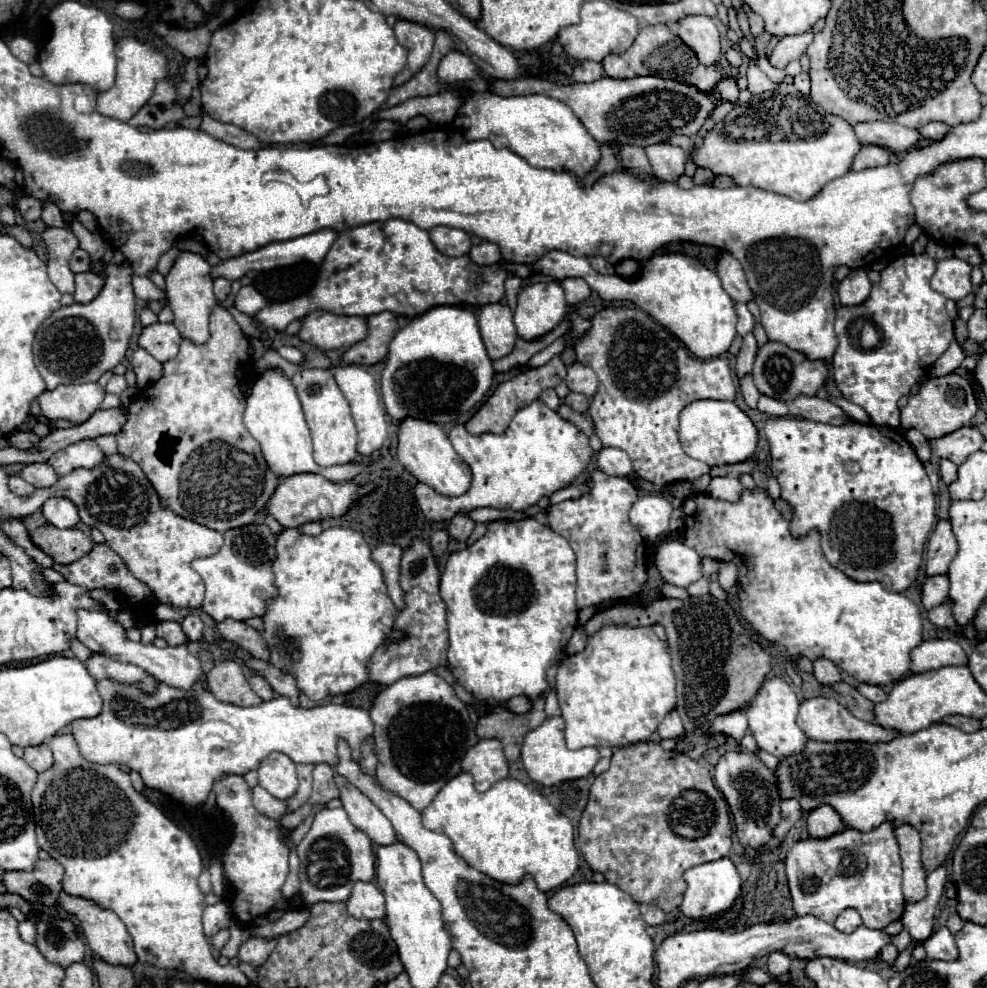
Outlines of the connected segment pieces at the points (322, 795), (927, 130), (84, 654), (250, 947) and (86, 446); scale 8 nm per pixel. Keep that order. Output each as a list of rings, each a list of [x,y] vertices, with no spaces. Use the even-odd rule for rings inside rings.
[[[317,764],[313,770],[313,794],[311,804],[325,804],[333,798],[339,798],[339,790],[333,782],[333,768],[329,764]]]
[[[931,122],[931,124],[927,124],[927,126],[921,128],[921,134],[923,134],[925,138],[931,138],[931,140],[939,140],[939,138],[943,138],[947,132],[949,132],[949,130],[943,128],[943,122]]]
[[[73,638],[73,640],[71,640],[71,652],[73,652],[81,662],[87,662],[87,660],[95,654],[95,652],[93,652],[93,650],[89,650],[87,646],[83,646],[77,638]]]
[[[251,937],[241,945],[237,957],[241,962],[259,967],[267,960],[277,942],[278,938],[263,939]]]
[[[79,440],[59,452],[55,452],[47,464],[55,470],[57,476],[65,476],[75,468],[97,468],[105,460],[103,450],[95,440]]]

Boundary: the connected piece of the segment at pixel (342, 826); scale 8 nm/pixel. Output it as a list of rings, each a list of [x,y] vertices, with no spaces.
[[[323,808],[317,812],[311,830],[297,846],[299,854],[299,880],[301,880],[301,896],[307,904],[317,902],[345,902],[349,896],[343,894],[345,884],[353,882],[369,882],[375,876],[375,856],[373,844],[365,832],[355,828],[343,808]]]

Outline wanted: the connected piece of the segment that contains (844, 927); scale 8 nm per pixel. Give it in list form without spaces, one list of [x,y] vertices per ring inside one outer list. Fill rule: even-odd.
[[[847,908],[847,910],[843,910],[841,914],[839,914],[839,918],[835,920],[835,928],[837,930],[841,930],[841,932],[853,932],[855,928],[859,928],[861,926],[861,916],[859,916],[859,912],[855,912],[853,908]]]

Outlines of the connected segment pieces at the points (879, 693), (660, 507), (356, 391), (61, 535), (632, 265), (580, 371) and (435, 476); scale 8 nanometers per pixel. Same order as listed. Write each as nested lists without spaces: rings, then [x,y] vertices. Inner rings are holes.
[[[859,684],[859,688],[857,688],[867,700],[871,700],[873,704],[877,704],[877,702],[883,702],[885,698],[887,698],[887,694],[885,694],[885,690],[881,688],[881,686],[871,686],[871,684]]]
[[[643,494],[631,506],[629,520],[645,538],[645,542],[653,544],[661,534],[669,530],[673,507],[661,494]]]
[[[341,364],[333,370],[335,382],[341,388],[343,396],[347,398],[349,406],[351,406],[351,416],[355,420],[357,426],[357,434],[359,434],[359,444],[357,450],[361,456],[371,456],[375,450],[379,450],[383,446],[383,442],[387,440],[387,422],[385,422],[385,408],[379,400],[379,392],[377,392],[377,384],[373,380],[373,376],[363,368],[363,366],[355,366],[355,364]]]
[[[43,524],[31,532],[31,540],[47,552],[57,564],[71,564],[79,560],[93,548],[93,540],[79,528],[55,528],[53,524]]]
[[[627,259],[615,266],[615,274],[625,278],[634,278],[641,270],[641,264],[637,260]]]
[[[575,362],[573,366],[567,368],[565,382],[571,392],[585,394],[587,398],[593,398],[597,392],[597,374],[589,366],[583,366],[579,362]]]
[[[407,416],[397,424],[397,458],[419,482],[431,486],[435,492],[443,496],[461,496],[471,486],[471,470],[459,454],[453,450],[451,442],[447,440],[443,428],[429,420],[419,420]]]

